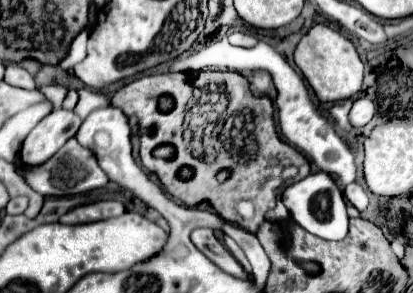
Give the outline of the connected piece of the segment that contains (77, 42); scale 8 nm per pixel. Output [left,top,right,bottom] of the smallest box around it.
[58,29,88,71]

